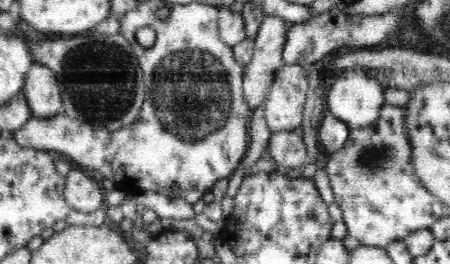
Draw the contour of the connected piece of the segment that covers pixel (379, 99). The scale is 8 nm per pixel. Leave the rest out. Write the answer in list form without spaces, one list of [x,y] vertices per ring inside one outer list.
[[[353,66],[340,72],[341,74],[337,74],[335,82],[331,85],[329,93],[326,94],[328,111],[348,124],[350,129],[372,125],[380,115],[381,107],[385,106],[383,98],[385,88],[372,75],[372,70],[366,66]]]

